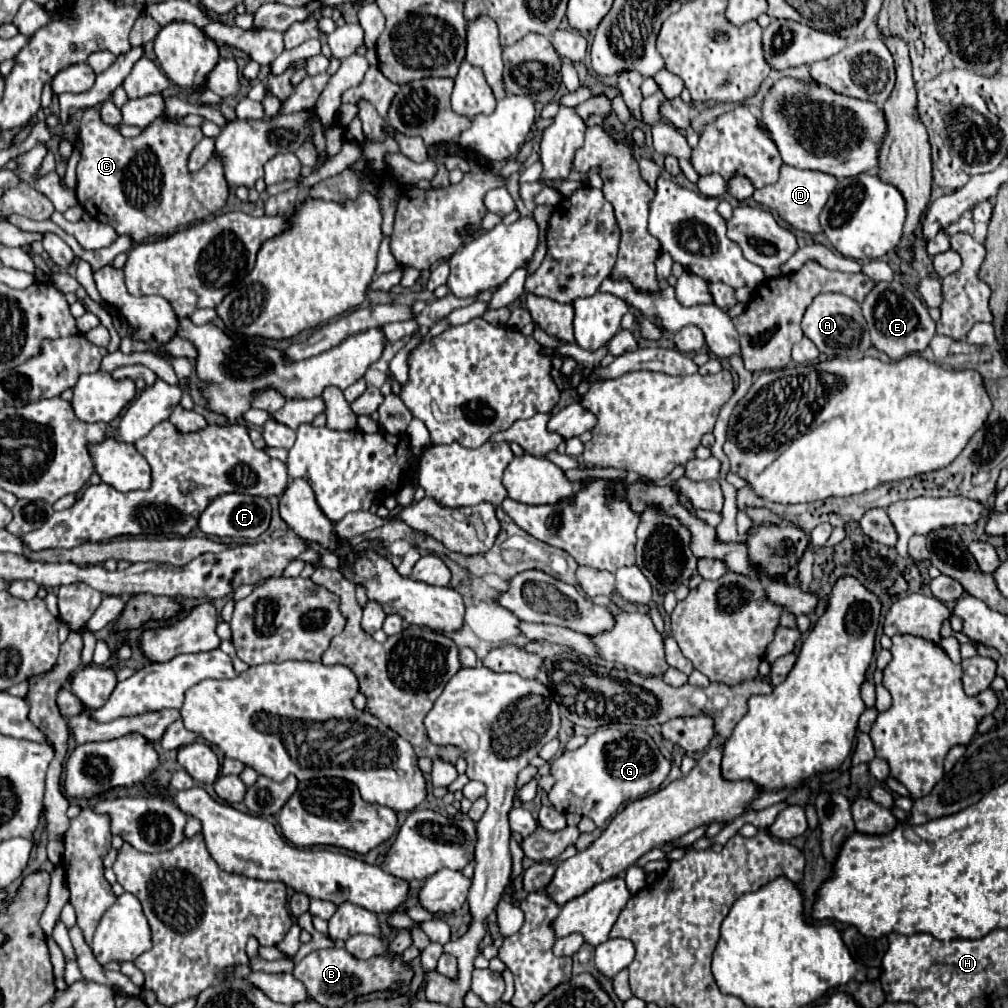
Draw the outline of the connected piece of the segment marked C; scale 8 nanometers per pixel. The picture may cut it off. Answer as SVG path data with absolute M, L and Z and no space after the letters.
M90 107L82 115L80 135L84 147L78 163L78 187L76 187L78 203L92 219L114 227L118 235L128 235L134 245L144 243L146 239L156 235L172 235L184 225L204 221L206 217L218 213L228 203L230 185L224 177L224 167L216 153L200 171L192 173L186 169L190 151L202 139L200 127L184 127L156 119L150 127L146 127L142 135L128 139L120 133L116 125L108 125L100 119L98 107Z

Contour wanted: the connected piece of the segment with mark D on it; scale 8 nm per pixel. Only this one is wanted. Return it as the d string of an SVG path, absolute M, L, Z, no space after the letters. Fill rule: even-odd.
M784 165L780 169L780 179L774 185L756 189L752 197L756 203L778 211L780 217L786 223L790 223L792 227L806 231L806 233L820 233L818 217L820 217L820 211L826 205L826 201L836 185L838 185L838 179L834 175L826 175L822 171L804 171L804 169Z

